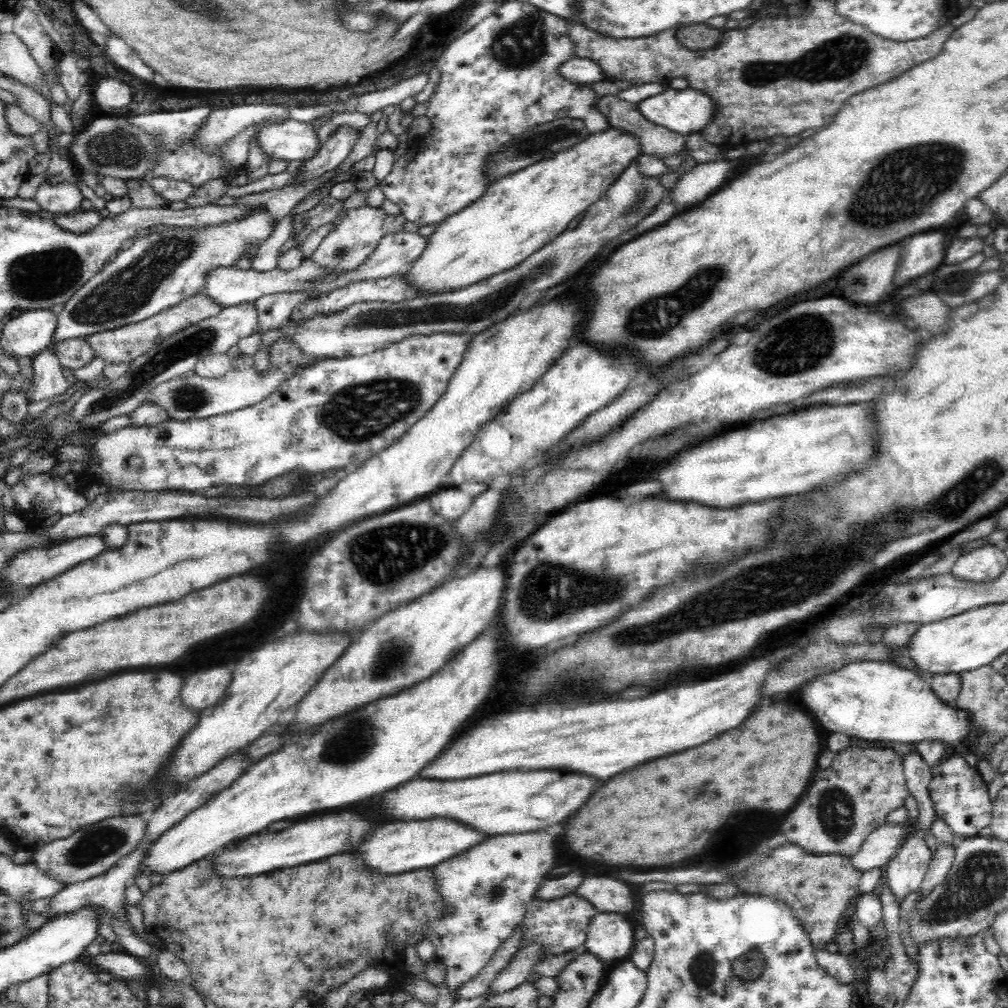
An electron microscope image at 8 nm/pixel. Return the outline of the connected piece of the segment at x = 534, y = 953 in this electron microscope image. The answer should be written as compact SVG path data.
M532 942L530 946L519 950L512 958L511 962L498 972L495 972L495 977L492 979L487 995L487 1000L495 998L498 995L505 994L522 986L529 974L532 967L536 962L540 962L539 956L541 955L541 946L537 946Z

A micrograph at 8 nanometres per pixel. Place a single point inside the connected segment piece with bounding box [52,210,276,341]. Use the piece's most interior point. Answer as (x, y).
(159, 270)

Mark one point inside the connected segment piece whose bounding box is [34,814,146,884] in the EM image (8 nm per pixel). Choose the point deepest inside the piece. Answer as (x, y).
(93, 850)

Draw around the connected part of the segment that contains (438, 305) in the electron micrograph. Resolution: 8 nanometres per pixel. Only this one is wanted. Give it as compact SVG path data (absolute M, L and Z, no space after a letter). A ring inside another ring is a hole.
M638 157L631 158L622 174L586 209L583 221L576 228L564 231L516 268L448 294L414 297L397 303L358 302L344 312L336 312L332 316L315 316L300 325L288 320L282 326L287 327L282 337L292 339L308 359L339 359L362 351L384 349L410 336L480 334L488 326L510 319L512 314L544 290L576 274L594 256L608 256L614 250L614 246L610 244L628 230L634 230L642 220L646 220L656 210L656 206L663 202L666 190L658 177L646 176L640 172Z

